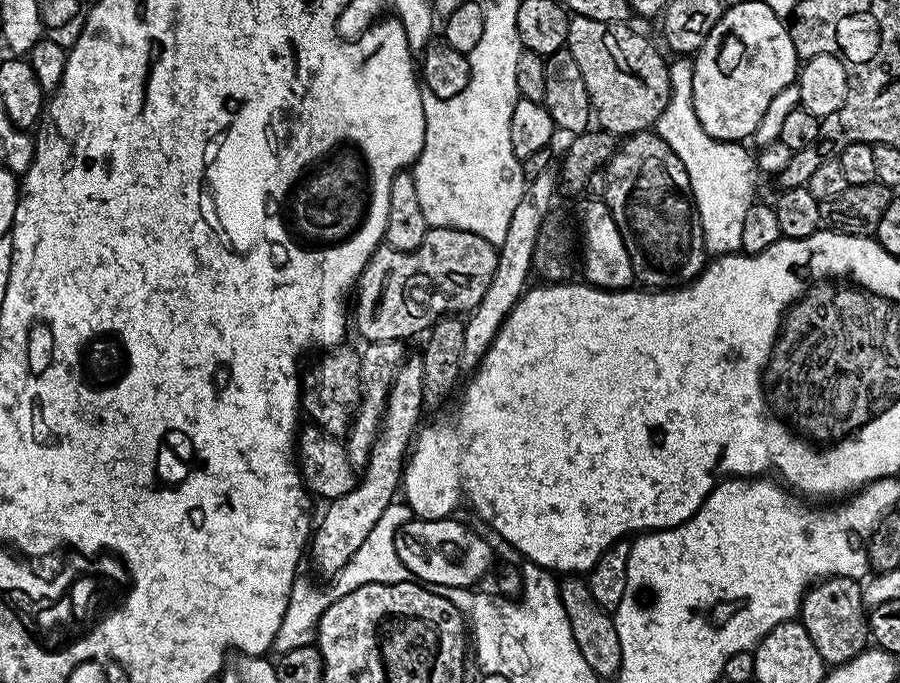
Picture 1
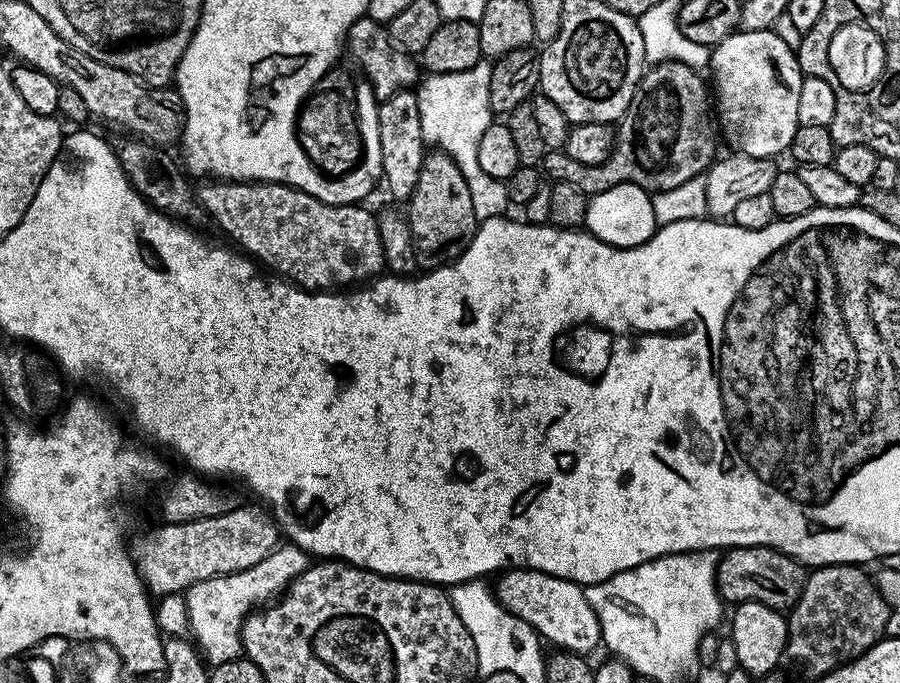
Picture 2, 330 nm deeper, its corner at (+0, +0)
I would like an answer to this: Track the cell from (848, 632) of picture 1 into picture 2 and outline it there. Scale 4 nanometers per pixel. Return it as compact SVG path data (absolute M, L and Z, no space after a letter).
M762 546L730 548L727 549L726 554L719 557L716 565L716 588L720 591L721 600L732 606L745 604L749 600L750 602L765 604L777 610L790 610L802 594L805 575L805 565L794 559L793 556L787 556L779 548L763 548Z

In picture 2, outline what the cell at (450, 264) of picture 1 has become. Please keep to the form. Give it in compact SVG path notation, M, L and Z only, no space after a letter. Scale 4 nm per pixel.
M219 178L201 184L204 185L198 188L200 205L226 235L232 236L231 243L241 244L236 246L259 261L265 269L279 274L297 288L307 288L309 292L336 290L341 286L356 286L371 281L385 271L382 238L378 234L376 216L368 213L360 204L333 204L314 198L301 188L291 188L288 184Z

